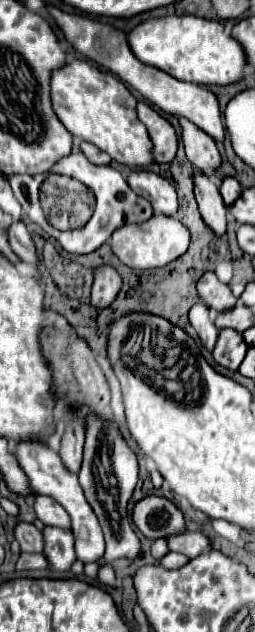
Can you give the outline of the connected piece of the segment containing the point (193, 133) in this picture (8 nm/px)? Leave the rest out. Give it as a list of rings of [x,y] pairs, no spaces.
[[[176,115],[180,123],[180,137],[186,149],[186,157],[194,163],[196,169],[212,173],[220,165],[220,153],[212,137],[208,137],[202,129],[190,123],[186,117]]]

